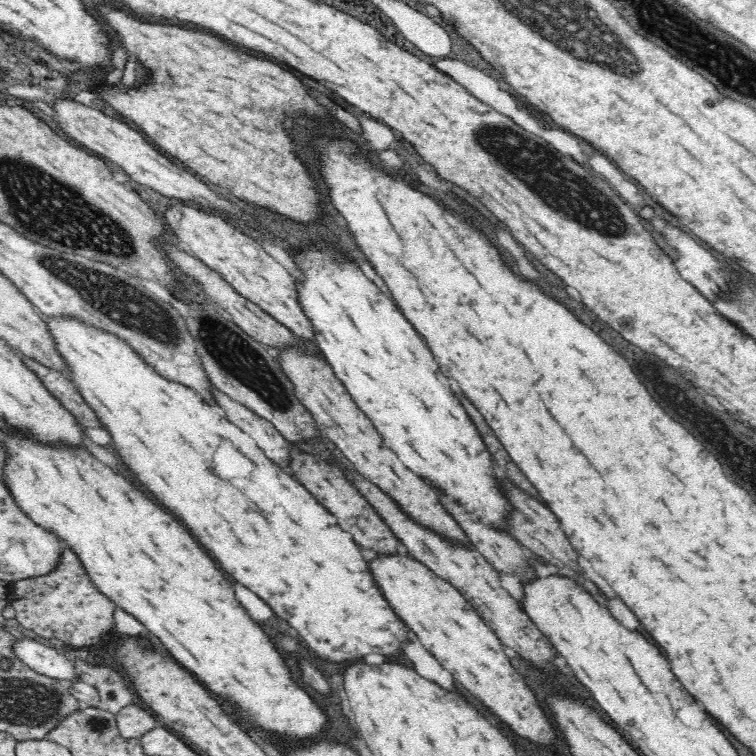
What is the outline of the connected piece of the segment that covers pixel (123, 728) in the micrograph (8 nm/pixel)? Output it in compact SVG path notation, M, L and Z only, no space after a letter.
M136 703L129 704L117 712L115 719L119 733L125 739L139 739L146 732L156 728L156 719L143 707L136 706Z

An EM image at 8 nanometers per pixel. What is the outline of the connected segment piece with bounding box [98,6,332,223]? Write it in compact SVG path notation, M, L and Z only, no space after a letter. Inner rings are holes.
M98 6L98 16L114 30L128 58L134 56L144 68L150 70L144 78L146 84L136 88L124 88L124 84L106 84L102 90L98 90L98 94L114 110L136 122L158 144L160 150L178 158L182 164L186 164L187 170L191 168L210 183L229 188L238 199L298 223L310 223L318 216L322 217L322 212L318 212L322 208L320 196L316 196L318 192L312 184L312 178L296 156L292 138L288 136L288 130L282 126L282 122L284 118L294 118L298 114L312 114L312 118L330 120L332 114L328 108L322 108L308 96L304 84L294 74L268 60L248 56L206 32L168 24L148 24L124 10L110 6Z

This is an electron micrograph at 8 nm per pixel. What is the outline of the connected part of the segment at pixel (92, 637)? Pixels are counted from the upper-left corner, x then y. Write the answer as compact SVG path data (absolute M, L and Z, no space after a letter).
M68 546L62 548L60 562L54 570L34 578L17 579L9 584L7 594L8 604L14 607L15 618L24 628L33 630L42 638L63 640L69 647L96 646L100 642L100 638L104 638L104 634L112 630L112 624L114 624L114 620L112 620L114 604L92 586L88 574L84 574L84 568L80 566L80 560L76 558L76 554L72 554L72 550L68 550Z

